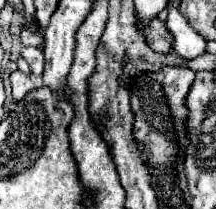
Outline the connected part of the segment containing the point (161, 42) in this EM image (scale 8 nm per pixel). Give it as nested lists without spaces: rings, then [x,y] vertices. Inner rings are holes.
[[[152,19],[148,27],[144,27],[144,39],[156,53],[170,53],[172,51],[172,33],[166,29],[166,25],[160,19]]]

